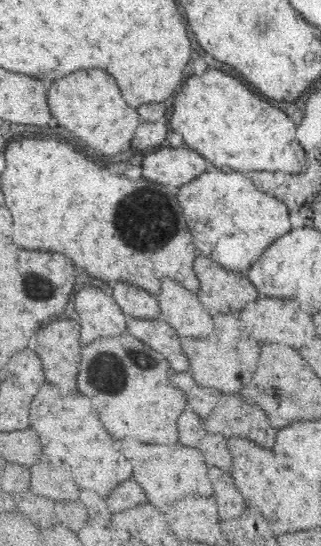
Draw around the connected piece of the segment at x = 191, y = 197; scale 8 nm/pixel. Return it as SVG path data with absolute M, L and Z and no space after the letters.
M237 170L205 171L197 179L181 185L177 201L183 209L183 215L187 219L187 227L189 227L198 253L225 265L227 269L233 269L233 271L235 269L243 271L243 269L253 265L271 243L275 243L281 235L285 235L292 229L286 203L259 191L249 178L245 178Z

